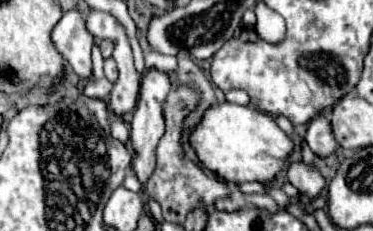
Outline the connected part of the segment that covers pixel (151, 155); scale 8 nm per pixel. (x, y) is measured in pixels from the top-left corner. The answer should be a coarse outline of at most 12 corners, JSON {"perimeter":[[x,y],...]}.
{"perimeter":[[146,71],[132,119],[132,169],[148,183],[164,135],[168,73]]}

